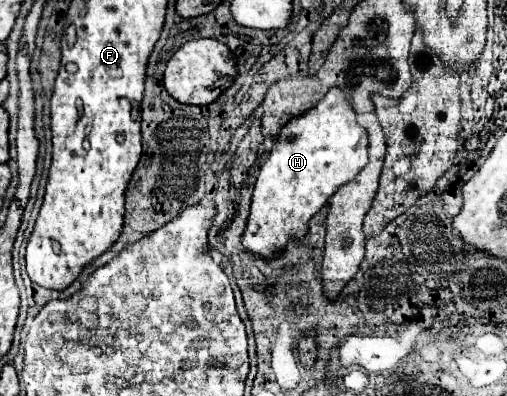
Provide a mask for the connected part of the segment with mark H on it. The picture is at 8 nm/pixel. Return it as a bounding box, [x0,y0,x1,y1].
[242,87,368,257]

